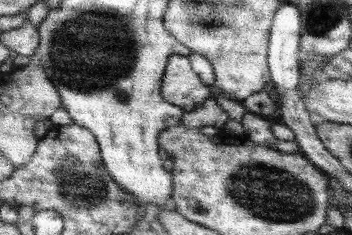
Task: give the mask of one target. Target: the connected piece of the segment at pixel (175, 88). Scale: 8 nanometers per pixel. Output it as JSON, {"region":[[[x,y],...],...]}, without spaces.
{"region":[[[175,55],[169,61],[169,67],[165,71],[163,81],[163,97],[179,105],[187,111],[199,109],[203,103],[207,103],[215,91],[201,79],[201,75],[193,69],[193,63],[185,55]]]}

